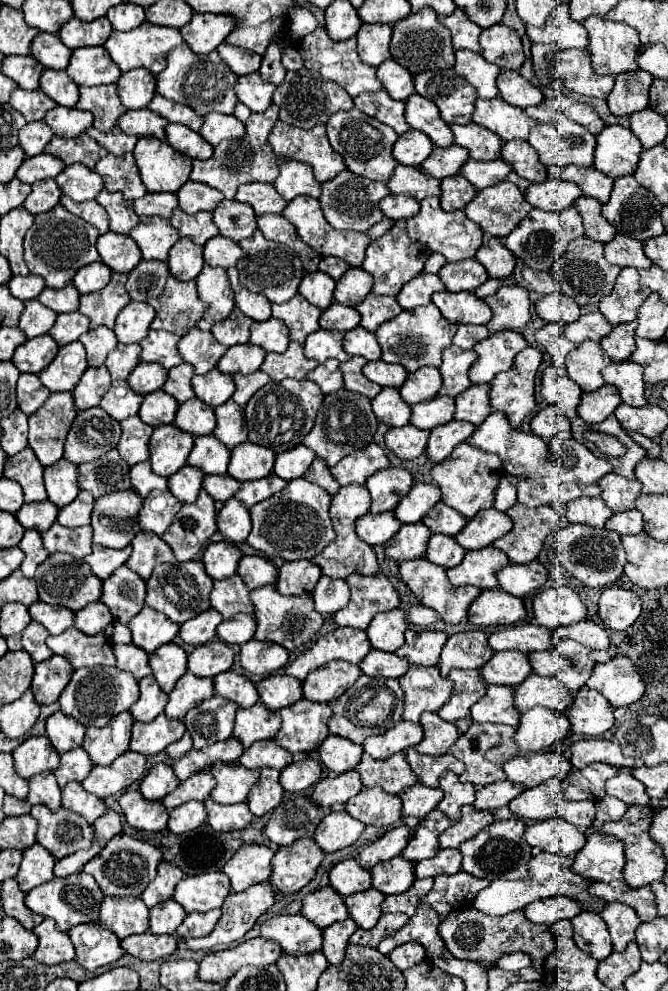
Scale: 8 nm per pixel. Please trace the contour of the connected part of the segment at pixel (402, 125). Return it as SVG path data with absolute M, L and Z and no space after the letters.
M381 89L377 93L361 93L355 99L355 107L359 111L383 121L385 125L393 127L399 135L411 129L409 123L405 121L405 103L391 99L385 89Z

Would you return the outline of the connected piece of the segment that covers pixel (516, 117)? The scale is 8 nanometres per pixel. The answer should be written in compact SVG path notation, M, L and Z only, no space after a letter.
M501 97L477 99L473 111L473 123L487 127L489 131L497 133L503 141L527 139L529 129L537 125L537 121L527 117L523 109L509 105Z

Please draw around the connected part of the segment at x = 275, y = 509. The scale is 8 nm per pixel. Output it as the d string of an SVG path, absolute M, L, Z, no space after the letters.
M293 479L277 495L271 495L269 499L249 509L253 531L247 537L247 543L269 559L313 559L335 539L335 531L329 517L329 503L331 497L325 489L317 487L315 483L309 483L307 479Z

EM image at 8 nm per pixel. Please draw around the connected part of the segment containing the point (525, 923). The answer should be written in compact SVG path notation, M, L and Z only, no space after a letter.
M475 907L457 909L457 911L451 911L443 919L443 923L439 925L439 933L441 933L441 939L445 941L447 949L459 959L473 959L483 965L495 965L503 953L523 951L523 953L531 955L533 965L542 974L545 973L543 963L545 963L547 955L555 949L555 937L549 931L549 927L531 923L529 919L525 919L523 911L513 911L513 913L507 913L501 917L491 917L491 915L477 911Z

